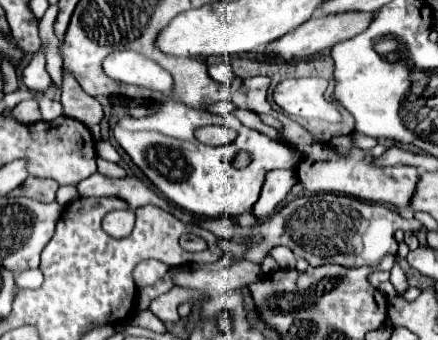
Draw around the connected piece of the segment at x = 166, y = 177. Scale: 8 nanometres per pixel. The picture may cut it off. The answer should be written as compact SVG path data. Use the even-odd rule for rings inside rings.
M211 113L211 125L227 125L237 131L235 141L223 147L209 147L199 141L181 141L175 137L167 137L157 131L143 131L133 129L133 121L127 127L125 117L119 119L119 123L113 129L113 135L117 143L125 149L125 153L133 159L135 165L141 167L141 171L151 179L151 183L173 203L177 203L181 209L197 215L197 217L237 217L245 211L249 211L255 201L259 199L261 185L265 181L265 175L269 169L295 169L301 161L301 155L297 151L291 151L291 147L277 143L275 139L259 133L257 129L245 127L235 117L221 117ZM239 149L247 149L253 157L251 165L245 169L235 169L233 159Z

